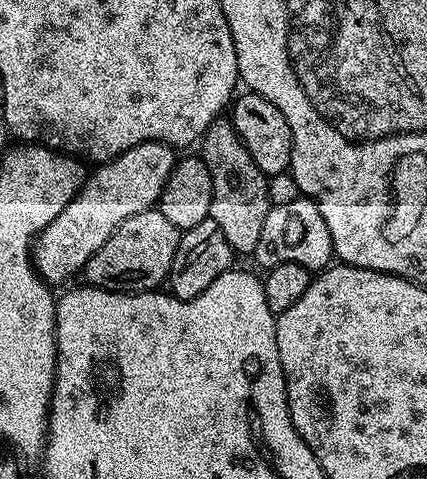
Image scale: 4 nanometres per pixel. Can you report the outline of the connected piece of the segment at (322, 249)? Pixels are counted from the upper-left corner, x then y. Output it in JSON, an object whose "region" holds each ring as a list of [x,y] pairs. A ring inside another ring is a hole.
{"region":[[[298,195],[291,203],[272,206],[267,219],[263,219],[263,231],[251,257],[265,271],[274,269],[279,263],[299,263],[299,267],[307,267],[310,271],[328,269],[335,257],[333,240],[317,204],[309,197]]]}

